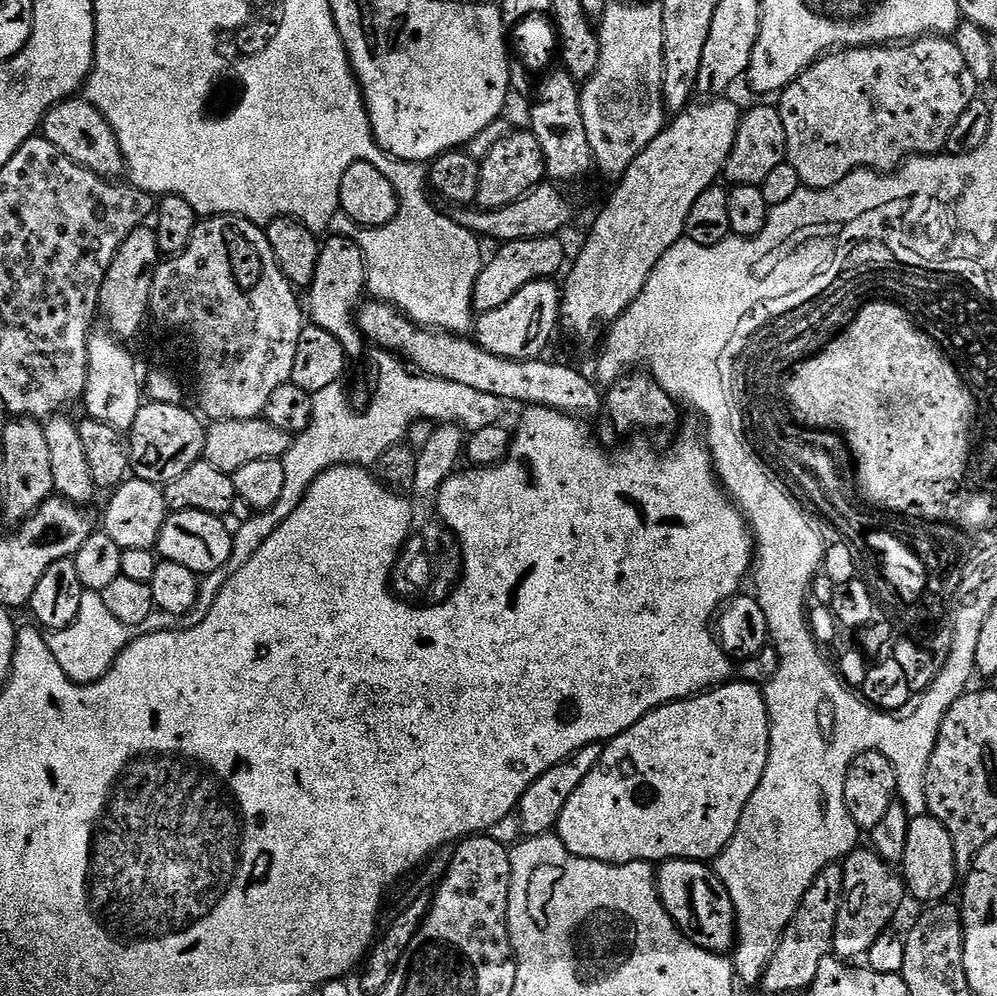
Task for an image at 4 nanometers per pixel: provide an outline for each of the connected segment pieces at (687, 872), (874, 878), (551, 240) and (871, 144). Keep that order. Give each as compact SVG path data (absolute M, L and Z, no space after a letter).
M666 860L655 874L662 906L687 940L707 952L731 953L736 942L736 911L715 871L699 860Z
M864 846L849 851L844 857L844 877L842 878L842 902L838 906L838 918L834 922L832 935L832 952L845 962L855 961L855 956L867 957L870 946L874 946L874 938L878 934L889 931L896 911L906 901L906 889L901 873L893 865L887 864L883 858Z
M547 236L546 238L530 238L509 244L500 244L497 252L493 254L492 261L481 267L474 282L472 311L479 314L498 310L522 290L522 286L530 286L535 280L552 280L555 272L564 264L564 244L560 236Z
M921 36L920 39L901 43L899 46L877 46L875 48L845 48L833 50L813 62L804 73L790 86L779 93L778 107L782 114L782 126L786 130L786 150L788 155L786 162L798 170L798 178L801 185L806 188L829 188L848 173L856 171L857 168L867 168L881 174L891 174L904 163L911 160L913 156L935 156L943 153L948 147L950 130L954 130L954 122L970 106L970 102L977 99L978 85L970 70L966 70L966 62L958 50L955 39L945 36Z

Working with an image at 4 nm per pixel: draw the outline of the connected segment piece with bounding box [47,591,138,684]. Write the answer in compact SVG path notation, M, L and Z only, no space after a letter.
M85 592L82 594L82 606L78 606L78 618L70 626L51 633L47 637L50 654L54 654L54 662L62 666L62 670L75 684L93 684L100 680L112 668L112 663L124 647L136 639L137 629L128 628L110 610L106 610L106 602L102 602L100 593Z

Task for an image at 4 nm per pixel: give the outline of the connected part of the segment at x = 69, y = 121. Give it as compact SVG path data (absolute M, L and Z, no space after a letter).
M73 98L61 100L44 116L42 125L43 139L49 140L66 158L78 166L105 178L116 178L125 171L124 156L121 154L116 135L100 111L87 99Z

